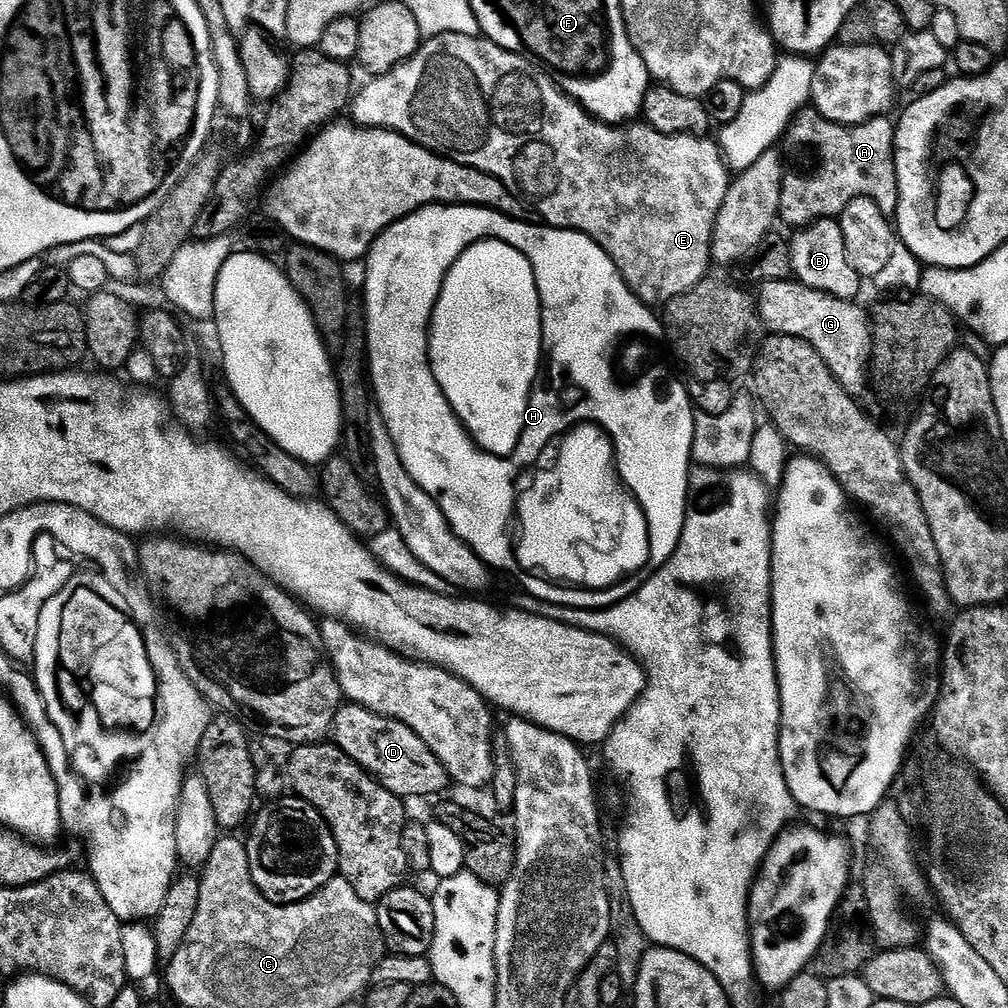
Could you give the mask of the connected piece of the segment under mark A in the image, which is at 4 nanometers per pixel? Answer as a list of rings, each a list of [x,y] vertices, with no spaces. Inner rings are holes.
[[[808,106],[796,113],[800,118],[800,128],[796,132],[804,132],[804,136],[836,136],[836,144],[828,148],[828,156],[824,156],[824,168],[820,168],[820,180],[812,184],[816,188],[816,196],[808,192],[804,200],[800,200],[800,212],[797,211],[797,199],[789,195],[783,205],[782,212],[792,224],[807,226],[817,220],[839,217],[840,211],[850,202],[865,198],[874,201],[885,214],[895,213],[898,202],[898,178],[894,166],[894,138],[896,126],[891,119],[868,120],[865,124],[835,124]],[[828,188],[828,196],[820,196]]]

